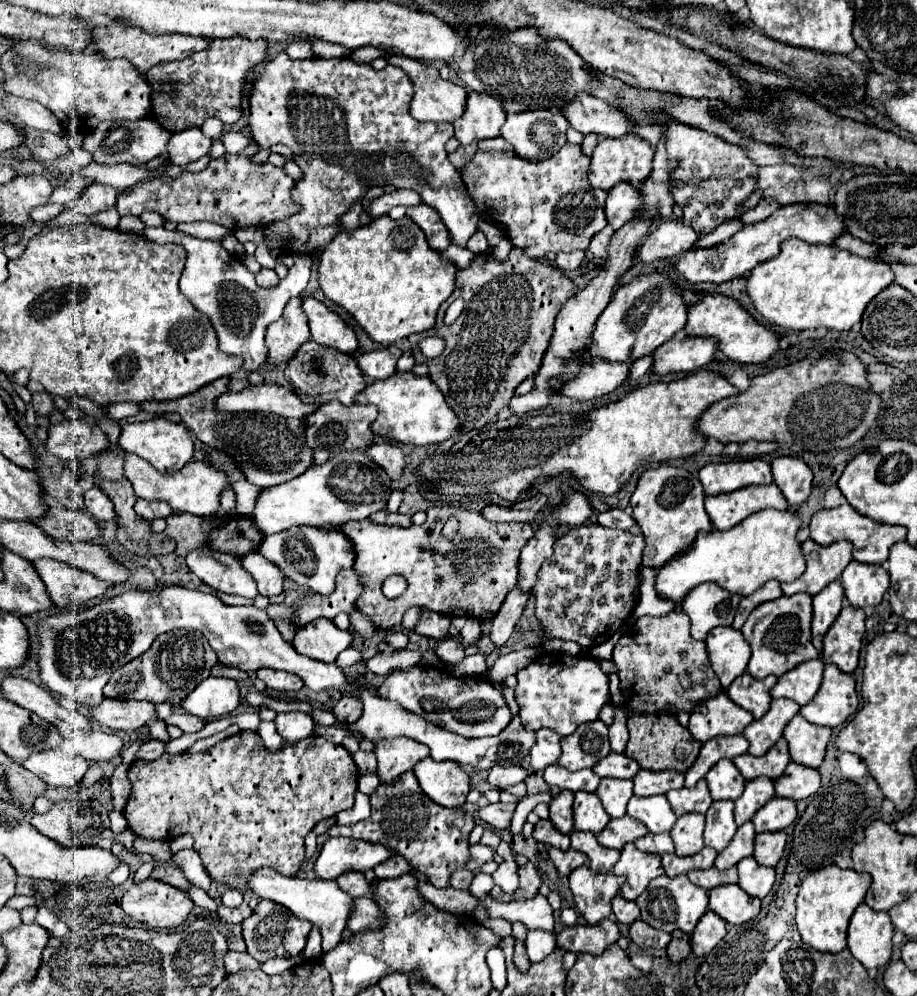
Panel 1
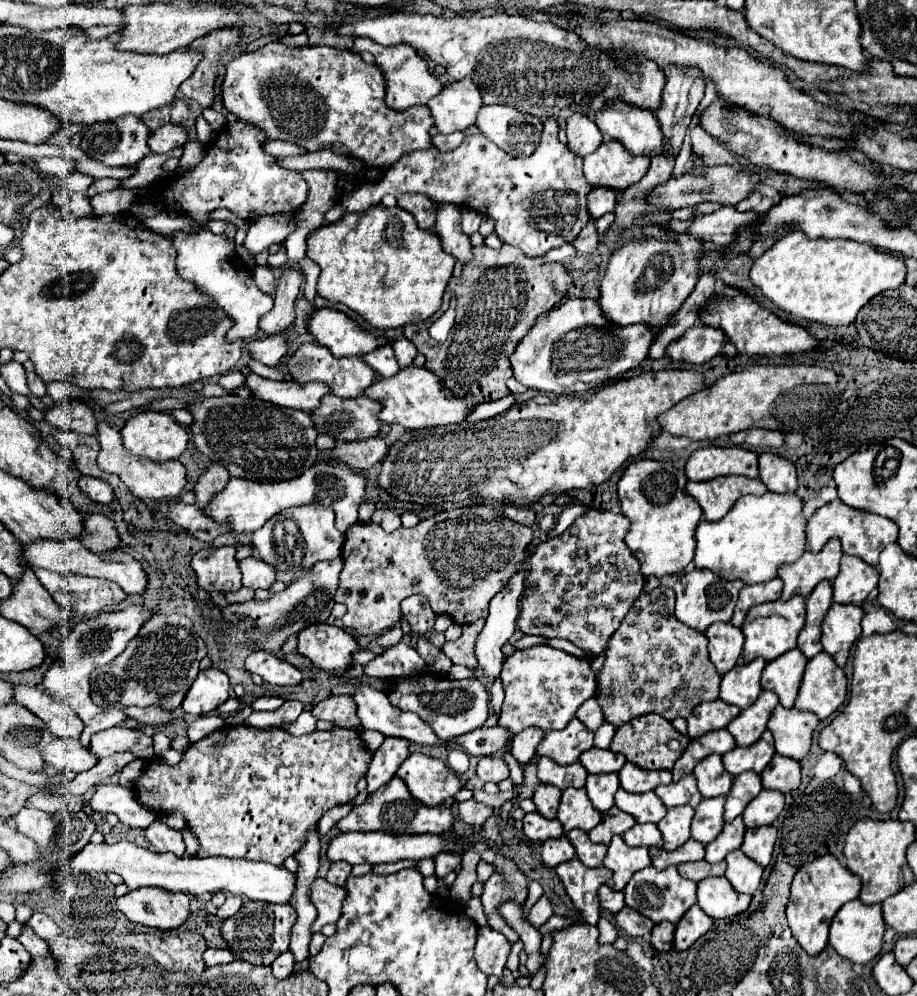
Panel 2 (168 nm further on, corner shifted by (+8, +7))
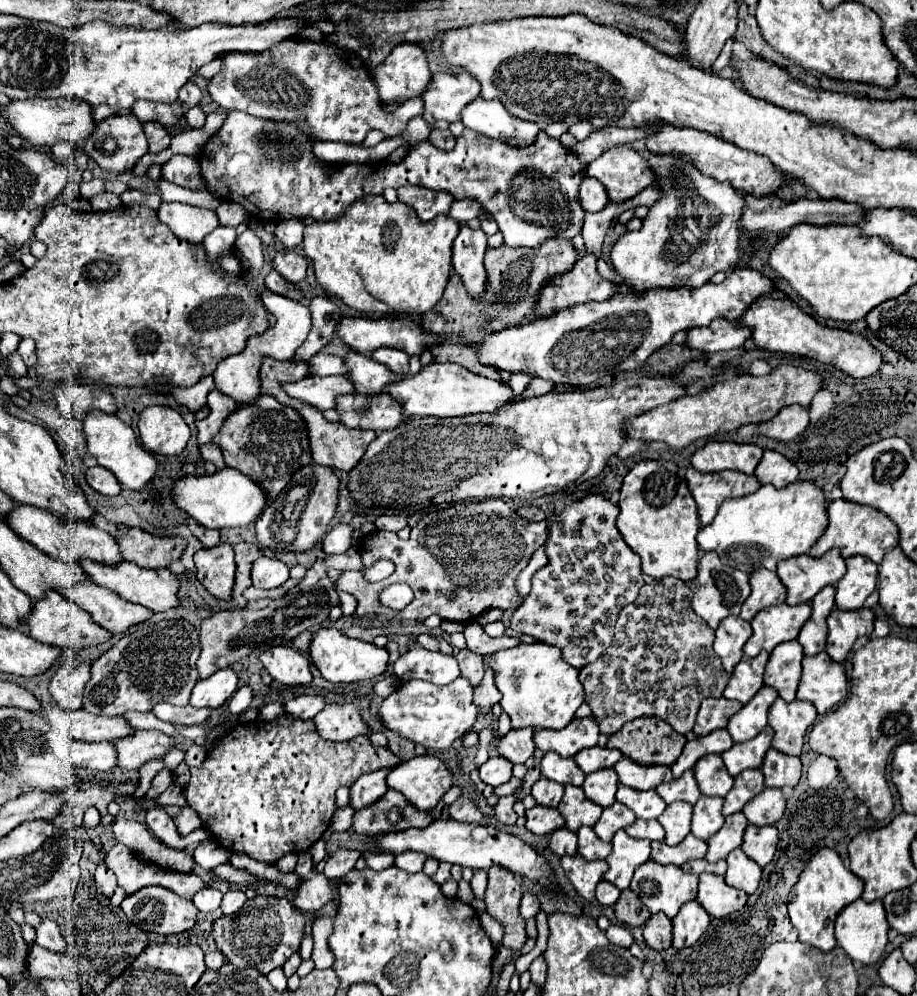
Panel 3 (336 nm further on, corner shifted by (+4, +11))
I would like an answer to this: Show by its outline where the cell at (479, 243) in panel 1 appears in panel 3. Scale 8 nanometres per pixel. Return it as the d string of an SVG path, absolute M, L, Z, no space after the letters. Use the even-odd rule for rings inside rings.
M461 199L461 201L455 201L451 205L451 211L449 211L449 217L457 219L459 223L467 223L469 219L475 219L475 217L481 217L481 205L473 199Z

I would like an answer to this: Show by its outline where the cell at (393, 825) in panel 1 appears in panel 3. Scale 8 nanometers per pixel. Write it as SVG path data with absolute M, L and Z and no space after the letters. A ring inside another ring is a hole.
M387 789L387 793L375 803L355 811L353 829L363 835L379 835L389 831L403 831L409 827L427 827L435 819L429 811L415 809L403 793Z

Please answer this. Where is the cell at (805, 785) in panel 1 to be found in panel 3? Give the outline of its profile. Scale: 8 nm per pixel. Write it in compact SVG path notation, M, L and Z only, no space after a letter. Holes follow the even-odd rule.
M769 749L761 771L765 775L765 787L795 787L801 779L801 761L799 757L791 757L779 753L777 749Z

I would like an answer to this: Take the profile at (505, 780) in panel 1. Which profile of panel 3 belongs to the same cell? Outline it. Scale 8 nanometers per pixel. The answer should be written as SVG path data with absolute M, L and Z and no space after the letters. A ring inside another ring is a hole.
M499 755L497 757L489 757L481 767L479 767L479 773L481 773L481 781L487 783L487 785L503 785L511 779L511 761L503 761Z

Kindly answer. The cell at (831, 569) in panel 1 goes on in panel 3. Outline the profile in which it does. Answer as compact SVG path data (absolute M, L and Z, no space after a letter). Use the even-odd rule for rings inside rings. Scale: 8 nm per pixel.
M831 549L819 559L797 555L779 561L777 575L787 587L787 603L797 605L811 601L825 585L835 585L845 575L845 561L839 549Z

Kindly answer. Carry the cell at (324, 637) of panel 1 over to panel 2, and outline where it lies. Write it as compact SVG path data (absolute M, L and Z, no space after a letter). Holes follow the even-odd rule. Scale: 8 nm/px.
M311 625L311 629L305 629L299 633L299 645L297 653L307 657L313 667L341 677L349 671L353 665L353 653L359 651L357 641L345 631L335 625Z

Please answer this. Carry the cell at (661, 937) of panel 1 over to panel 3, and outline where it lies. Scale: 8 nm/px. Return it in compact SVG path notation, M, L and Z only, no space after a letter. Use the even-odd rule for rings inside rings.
M631 889L621 891L621 897L613 909L615 909L617 921L631 925L631 927L643 927L647 919L651 917L649 909L639 901L639 897Z

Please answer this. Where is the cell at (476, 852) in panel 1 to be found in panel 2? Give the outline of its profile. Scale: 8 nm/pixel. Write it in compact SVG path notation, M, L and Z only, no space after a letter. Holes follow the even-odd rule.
M441 853L439 857L435 857L435 875L437 877L445 877L459 863L461 863L461 857L455 857L455 853Z

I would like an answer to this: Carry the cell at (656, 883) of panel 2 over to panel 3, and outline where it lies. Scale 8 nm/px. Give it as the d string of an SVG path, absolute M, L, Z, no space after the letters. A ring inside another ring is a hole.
M649 859L635 871L631 891L651 913L663 911L673 919L687 901L697 897L697 875L683 873L677 865L659 865Z

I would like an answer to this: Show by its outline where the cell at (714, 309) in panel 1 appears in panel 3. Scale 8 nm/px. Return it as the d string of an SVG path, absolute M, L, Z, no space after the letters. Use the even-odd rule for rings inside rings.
M763 295L737 319L737 323L751 329L751 339L755 341L755 345L771 353L805 355L821 363L831 363L857 379L869 377L881 367L881 355L861 335L819 325L789 299L773 299L769 295Z

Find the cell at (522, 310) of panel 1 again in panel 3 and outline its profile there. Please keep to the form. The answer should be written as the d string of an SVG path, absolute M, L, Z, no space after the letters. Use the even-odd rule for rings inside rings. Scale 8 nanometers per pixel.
M545 241L535 249L513 249L509 245L501 245L499 249L487 249L485 253L485 271L487 271L487 291L479 301L471 299L467 289L463 289L463 281L459 275L451 275L445 293L435 309L423 315L421 329L427 335L443 337L445 341L429 347L435 361L451 361L459 363L471 373L479 373L483 377L501 379L501 371L495 371L493 365L483 365L479 361L479 345L485 337L495 335L503 329L523 325L533 319L535 307L539 301L539 293L551 277L569 273L577 261L577 253L569 241Z

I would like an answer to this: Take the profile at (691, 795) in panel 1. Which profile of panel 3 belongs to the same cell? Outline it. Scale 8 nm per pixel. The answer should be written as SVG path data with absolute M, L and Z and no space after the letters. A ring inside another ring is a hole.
M685 771L679 779L673 779L671 783L661 783L657 787L657 793L663 797L665 803L673 803L673 801L687 801L691 805L695 805L695 801L701 797L699 791L699 783L693 775L693 771Z

